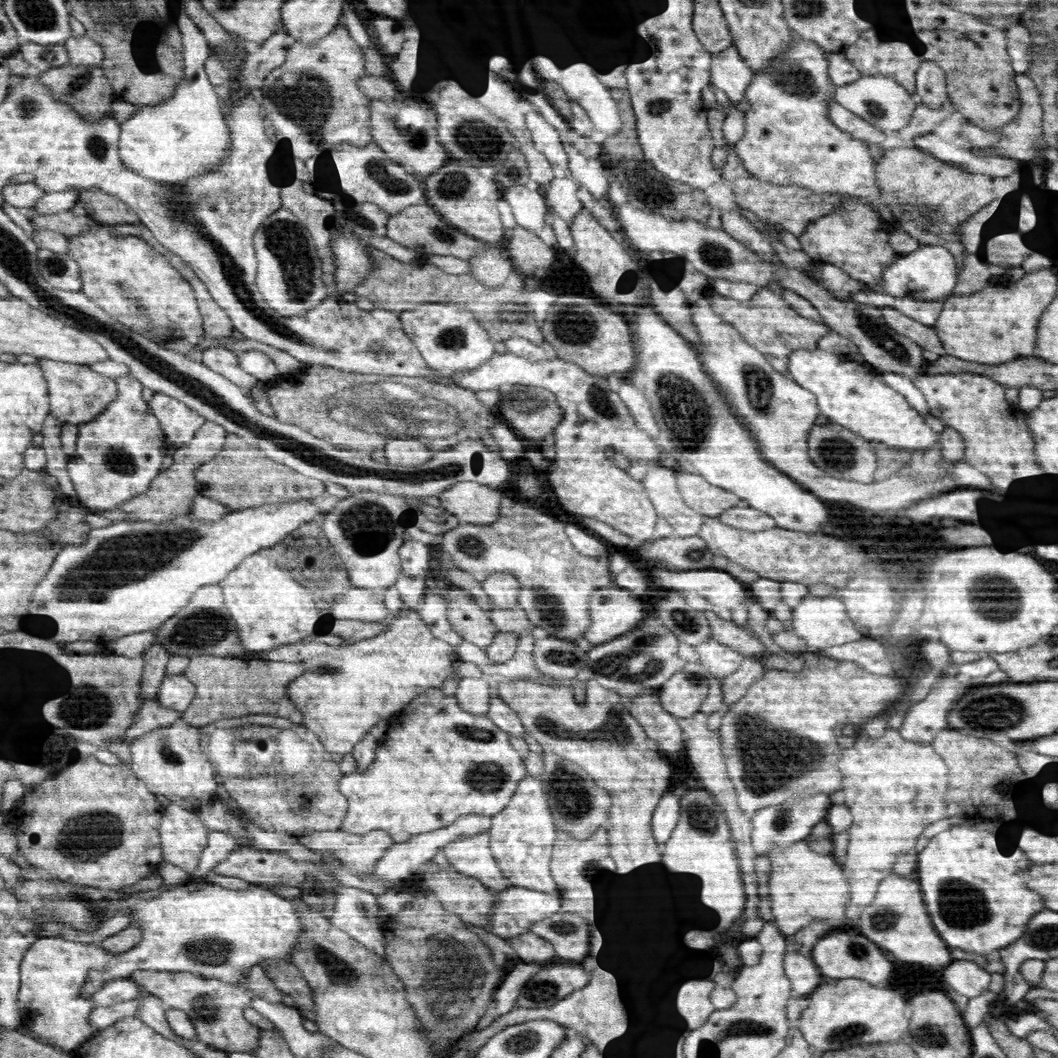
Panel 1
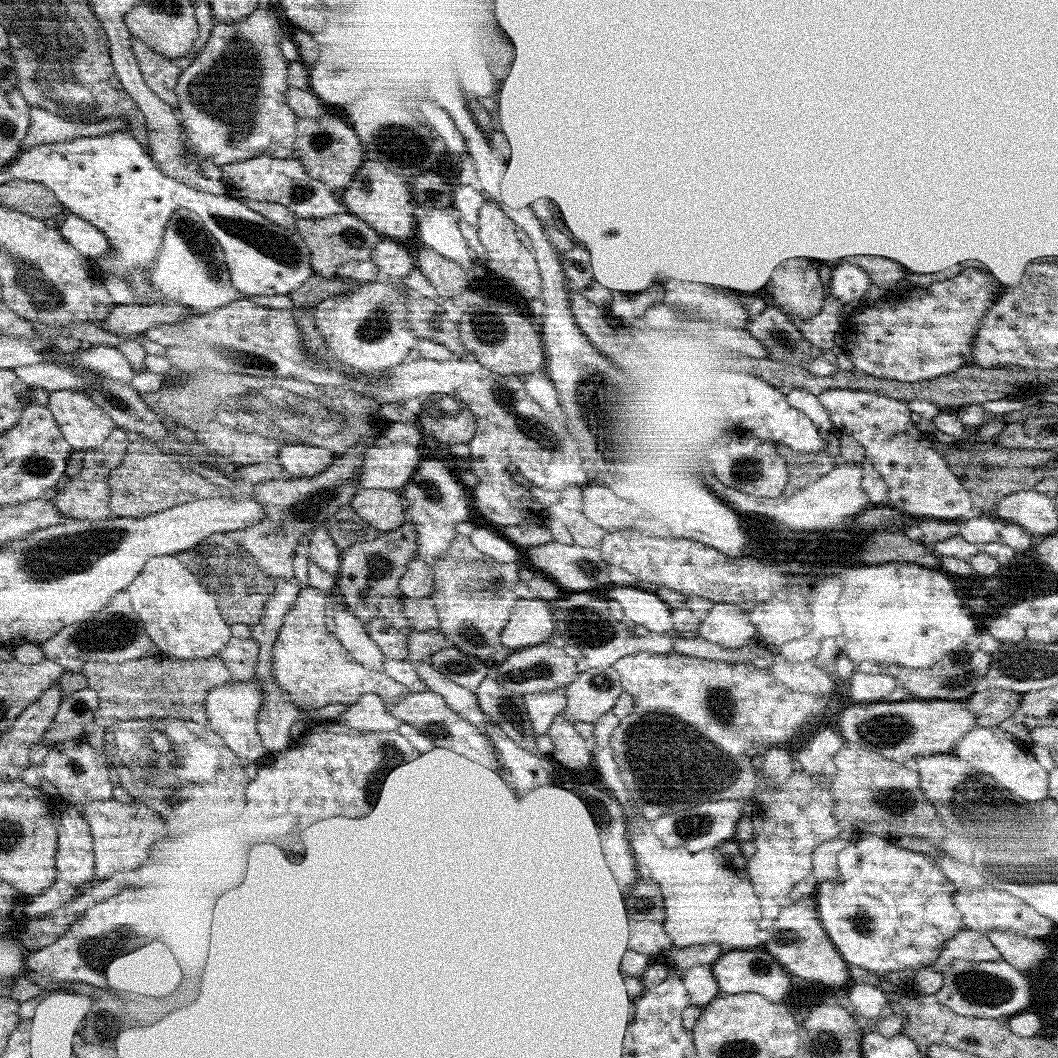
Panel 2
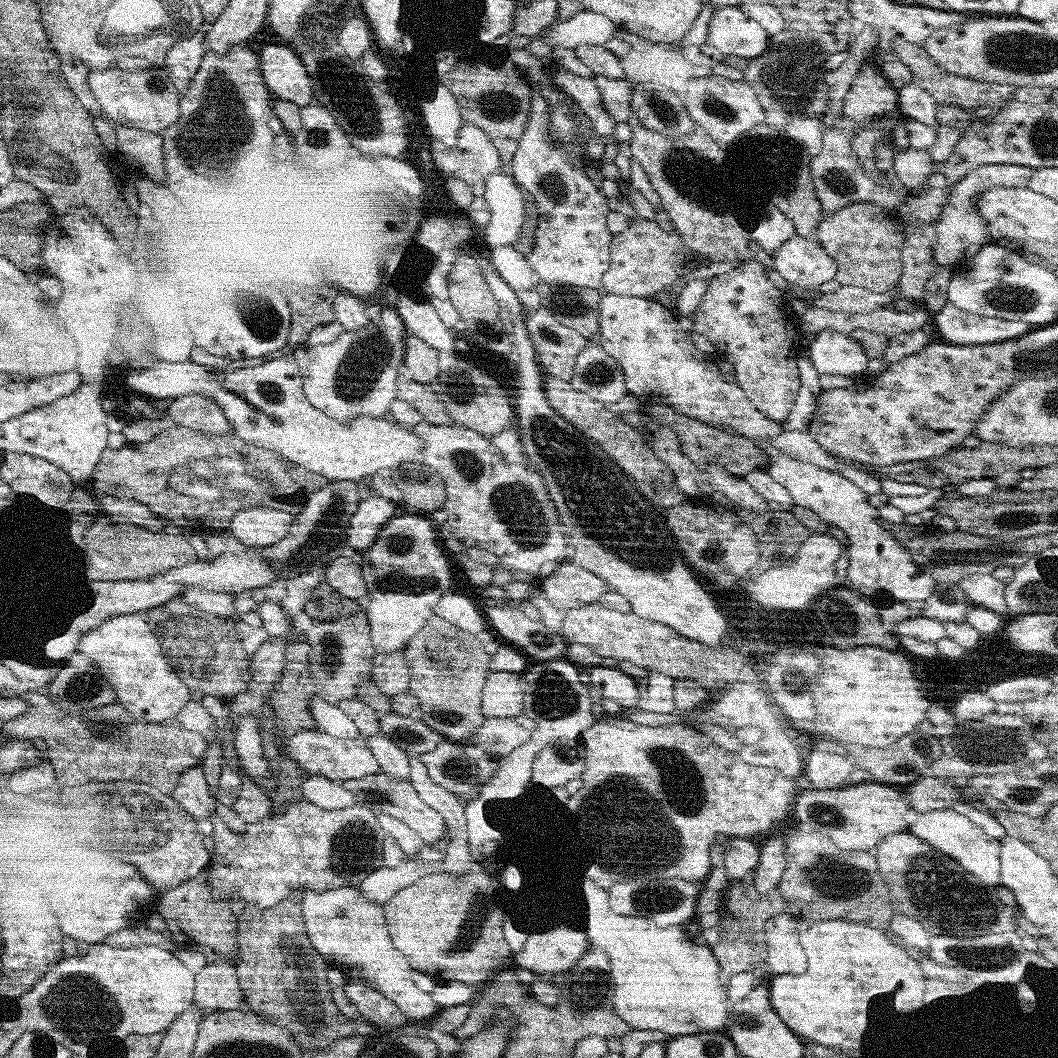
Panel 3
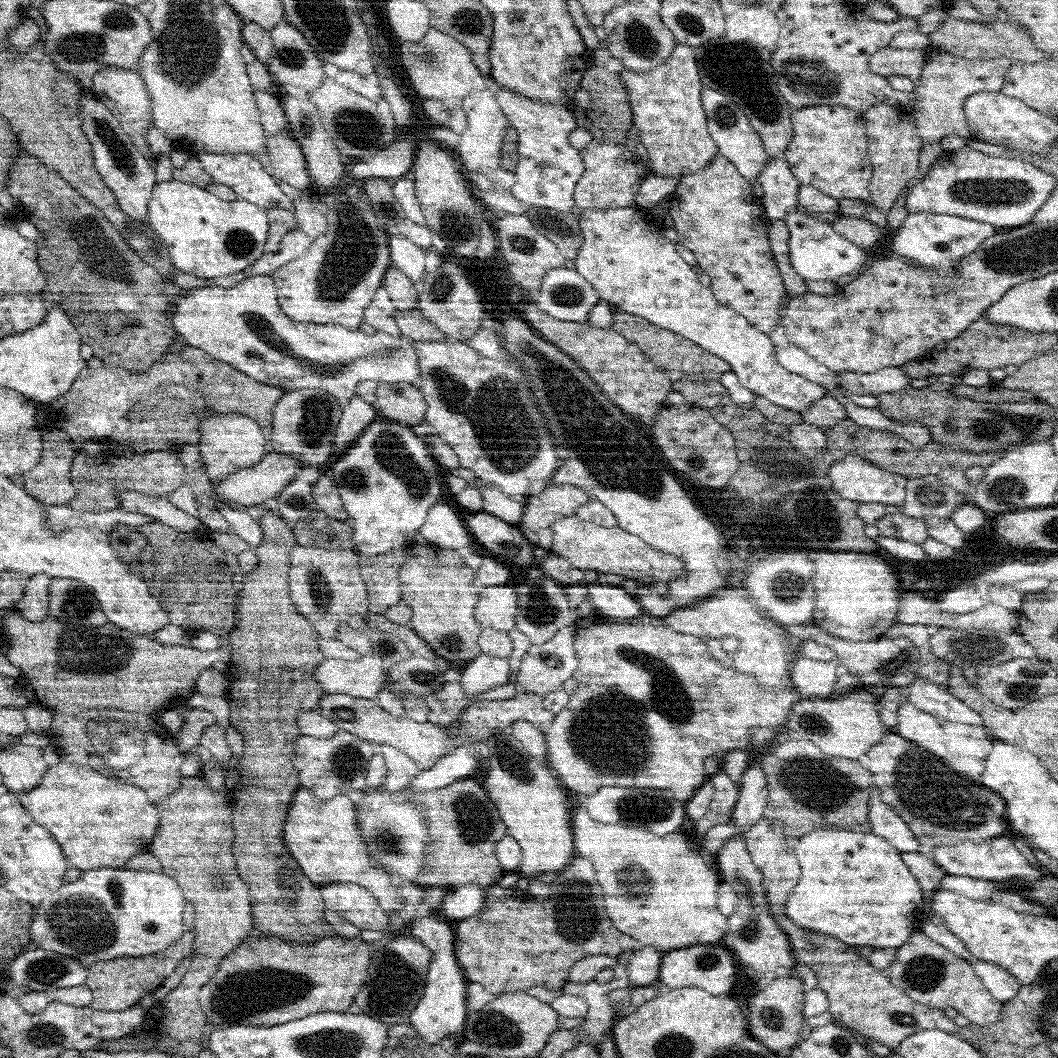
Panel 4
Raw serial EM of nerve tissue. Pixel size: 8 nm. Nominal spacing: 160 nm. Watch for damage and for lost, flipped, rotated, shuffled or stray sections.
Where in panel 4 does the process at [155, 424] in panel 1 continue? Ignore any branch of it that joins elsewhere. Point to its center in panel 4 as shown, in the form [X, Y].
[11, 455]

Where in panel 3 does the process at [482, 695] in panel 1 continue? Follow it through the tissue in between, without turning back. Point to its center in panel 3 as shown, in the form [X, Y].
[319, 790]

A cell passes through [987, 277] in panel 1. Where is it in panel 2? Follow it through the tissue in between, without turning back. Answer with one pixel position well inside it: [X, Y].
[885, 274]

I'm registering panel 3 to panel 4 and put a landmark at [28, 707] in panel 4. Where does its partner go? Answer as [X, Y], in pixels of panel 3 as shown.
[40, 777]

